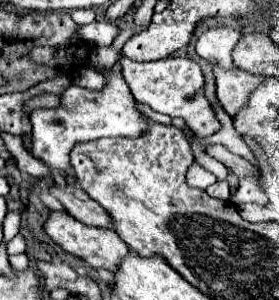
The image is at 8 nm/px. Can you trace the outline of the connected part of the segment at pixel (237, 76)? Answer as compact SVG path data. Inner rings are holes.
M213 65L217 77L217 99L221 101L223 109L233 117L249 99L249 93L263 83L263 77L247 73L243 69L225 71Z

